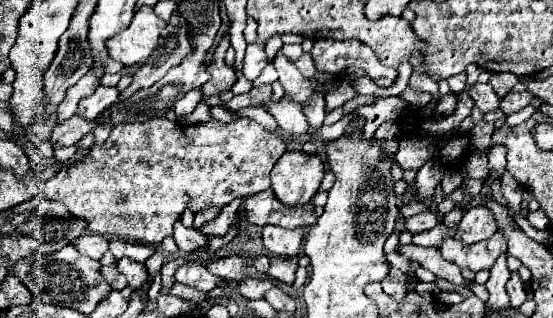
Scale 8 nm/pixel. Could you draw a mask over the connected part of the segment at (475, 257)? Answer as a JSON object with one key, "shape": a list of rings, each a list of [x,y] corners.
{"shape":[[[497,231],[489,239],[473,243],[473,245],[463,245],[455,237],[451,237],[451,239],[443,241],[439,251],[447,261],[457,263],[459,267],[469,267],[473,273],[477,273],[481,269],[489,271],[493,267],[493,263],[497,261],[497,257],[507,253],[507,241],[501,231]]]}

